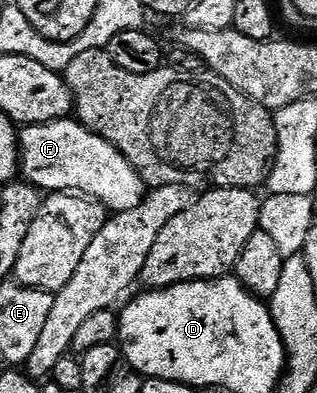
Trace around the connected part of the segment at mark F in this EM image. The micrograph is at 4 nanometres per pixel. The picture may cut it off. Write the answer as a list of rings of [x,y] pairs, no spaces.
[[[74,118],[32,123],[18,132],[21,175],[43,193],[78,193],[96,199],[108,212],[128,211],[141,203],[149,188],[133,165],[108,139],[95,135]]]

